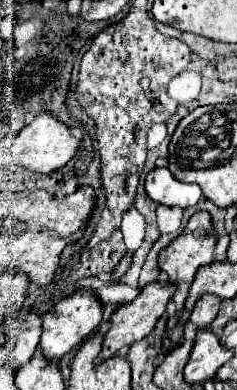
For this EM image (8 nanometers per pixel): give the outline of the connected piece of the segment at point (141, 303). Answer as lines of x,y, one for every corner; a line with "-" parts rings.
152,282
152,284
146,284
146,286
142,288
142,292
138,294
138,298
136,298
134,302
130,302
130,304
126,304
126,306
120,306
120,308
112,314
112,328
106,332
104,346
102,346
100,356
96,358
96,364
100,362
100,358
106,360
106,358
114,356
122,346
146,338
146,336
154,330
158,318
166,312
166,306
168,306
168,302
172,300
172,296
174,296
174,292
176,292
174,288
176,288
176,286
170,284
170,282
164,282
164,284
162,284
162,282

